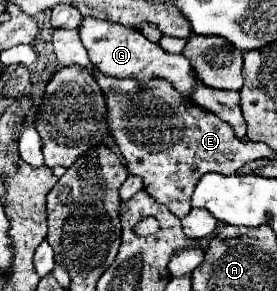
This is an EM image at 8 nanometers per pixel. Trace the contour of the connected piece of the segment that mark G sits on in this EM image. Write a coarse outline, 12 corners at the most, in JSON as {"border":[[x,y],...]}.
{"border":[[84,17],[80,39],[106,77],[166,79],[192,99],[198,77],[138,29]]}

